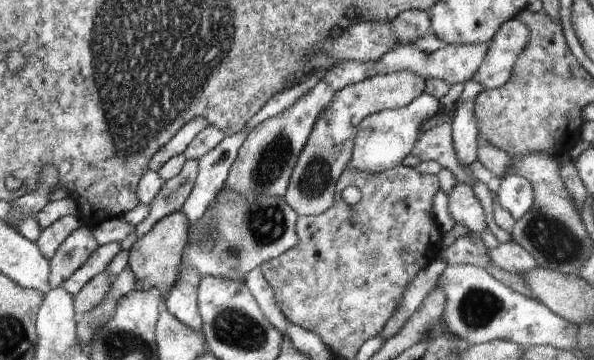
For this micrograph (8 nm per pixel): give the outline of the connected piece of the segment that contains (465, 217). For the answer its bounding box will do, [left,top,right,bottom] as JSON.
[447,180,487,236]

